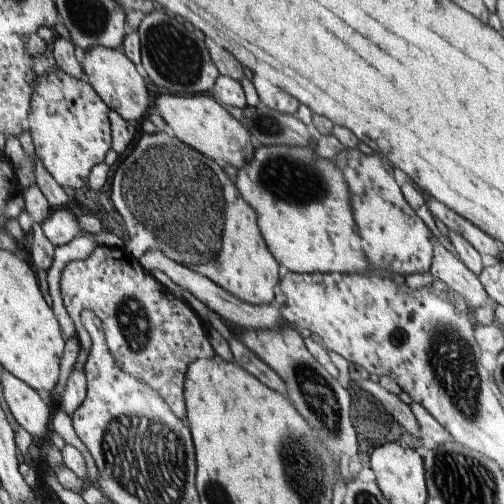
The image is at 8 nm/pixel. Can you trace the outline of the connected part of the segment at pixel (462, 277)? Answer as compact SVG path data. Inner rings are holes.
M439 241L435 244L434 253L434 260L429 271L436 280L440 280L441 286L452 288L453 293L460 293L459 296L464 298L471 312L485 306L489 296L476 275Z

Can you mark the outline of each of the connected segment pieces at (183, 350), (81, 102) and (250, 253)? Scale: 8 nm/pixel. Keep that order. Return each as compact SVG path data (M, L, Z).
M97 245L88 258L68 262L61 270L59 292L67 313L74 323L75 334L80 340L81 348L86 352L91 350L91 334L80 319L85 311L92 310L96 316L101 318L104 340L110 347L116 364L128 374L132 374L134 378L146 382L148 386L152 387L152 390L160 390L160 394L164 394L164 398L168 398L168 406L172 406L172 410L176 410L176 414L180 414L180 418L184 418L184 422L188 422L186 406L184 406L187 369L190 368L191 362L198 358L214 356L212 344L208 342L208 336L206 336L198 316L182 300L178 300L178 297L174 298L170 292L166 292L166 288L162 284L158 284L148 272L144 272L142 266L138 264L138 260L134 256L130 256L124 247L120 249Z
M62 69L37 76L29 132L36 156L62 188L79 190L88 186L92 167L108 154L111 120L106 112L108 106L85 78L74 78Z
M169 131L144 132L140 136L112 178L108 204L122 216L128 230L132 224L132 232L136 230L136 238L144 242L144 250L162 250L174 262L210 278L240 300L254 305L274 303L280 266L263 238L257 211L243 198L235 181L224 174L223 167L216 160L177 139Z

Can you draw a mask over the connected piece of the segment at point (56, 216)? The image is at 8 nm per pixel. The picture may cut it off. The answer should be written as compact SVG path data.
M65 209L52 213L41 224L41 227L46 238L55 247L68 244L68 242L83 234L80 224L78 224L78 217Z

